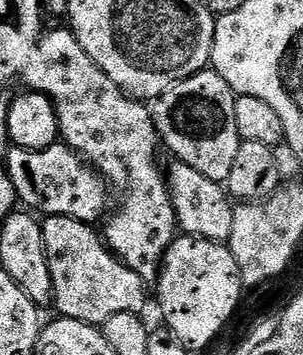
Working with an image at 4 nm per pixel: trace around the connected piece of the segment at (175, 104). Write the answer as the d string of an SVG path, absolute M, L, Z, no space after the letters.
M214 68L198 70L193 76L174 82L149 106L160 143L166 149L168 146L178 161L201 172L201 176L226 183L241 141L235 120L236 97L235 91L225 84L223 77Z

